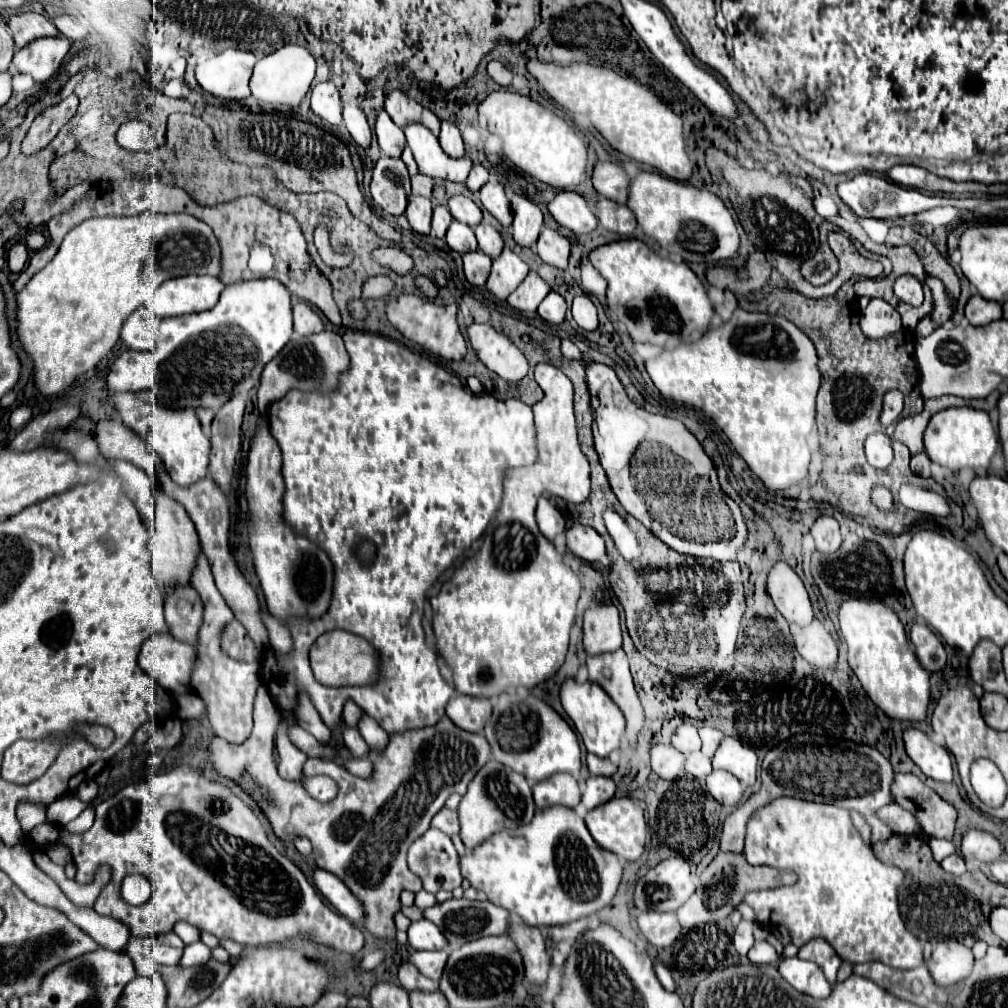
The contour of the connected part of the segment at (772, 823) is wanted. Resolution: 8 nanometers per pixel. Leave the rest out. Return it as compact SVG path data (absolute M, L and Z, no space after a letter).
M778 797L774 803L754 811L750 817L746 827L744 857L750 865L770 865L776 869L796 871L798 881L792 887L768 889L766 893L748 893L744 897L744 903L748 903L756 913L756 923L764 927L776 927L784 923L796 947L802 947L814 937L824 937L836 949L836 953L852 965L880 961L904 971L924 963L922 943L904 927L896 903L904 873L898 867L886 865L874 857L870 845L862 841L858 829L852 825L850 813L846 809L828 803L802 801L798 797Z

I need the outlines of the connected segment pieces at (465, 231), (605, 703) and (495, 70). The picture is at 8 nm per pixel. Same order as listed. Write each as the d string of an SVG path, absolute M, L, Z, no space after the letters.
M454 221L446 233L446 243L452 251L458 251L458 253L468 253L468 251L476 251L478 249L478 243L476 243L476 237L474 237L474 231L472 227L468 225L462 225L458 221Z
M568 677L560 687L560 701L568 717L574 721L574 727L580 733L588 753L594 753L598 757L608 757L610 751L620 747L620 737L624 735L624 727L626 727L624 715L598 683L592 681L578 683L574 677Z
M490 61L490 63L486 65L486 71L488 71L488 75L490 75L498 85L502 85L502 87L508 87L510 81L512 81L512 73L510 73L502 63L498 63L498 61Z

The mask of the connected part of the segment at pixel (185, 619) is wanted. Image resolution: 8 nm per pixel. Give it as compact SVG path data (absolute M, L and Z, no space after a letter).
M182 585L164 603L164 617L168 631L182 643L196 643L202 623L202 601L192 585Z

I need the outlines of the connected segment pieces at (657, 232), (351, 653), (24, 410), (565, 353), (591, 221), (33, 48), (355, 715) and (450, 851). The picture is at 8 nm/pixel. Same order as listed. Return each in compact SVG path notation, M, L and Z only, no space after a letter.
M642 171L630 181L630 199L626 207L634 211L638 225L650 239L658 241L660 247L664 247L668 253L680 255L686 263L706 263L706 265L718 263L734 257L738 251L738 231L736 231L734 217L724 207L724 203L706 189L698 189L676 179L668 179L654 171Z
M334 629L334 631L328 631L322 637L318 637L316 643L312 645L310 657L312 657L314 677L320 683L344 681L344 683L354 683L354 685L356 683L366 685L366 683L374 681L374 677L378 675L378 655L376 655L374 647L370 643L366 643L362 637L346 633L342 629Z
M19 405L15 408L10 415L9 426L17 431L25 427L29 422L29 414L32 414L32 410L27 405Z
M562 339L562 357L570 359L570 361L580 361L582 353L570 339Z
M558 191L546 207L558 225L574 233L590 233L598 227L594 211L588 207L584 197L574 191Z
M62 35L42 37L40 41L32 41L30 45L16 51L12 65L18 73L30 73L36 83L44 83L60 67L68 49L70 41Z
M348 701L344 707L344 725L352 725L356 729L360 717L362 717L362 711L352 701Z
M434 827L408 849L408 867L422 879L428 893L438 893L440 889L452 891L462 883L458 853L450 837Z

